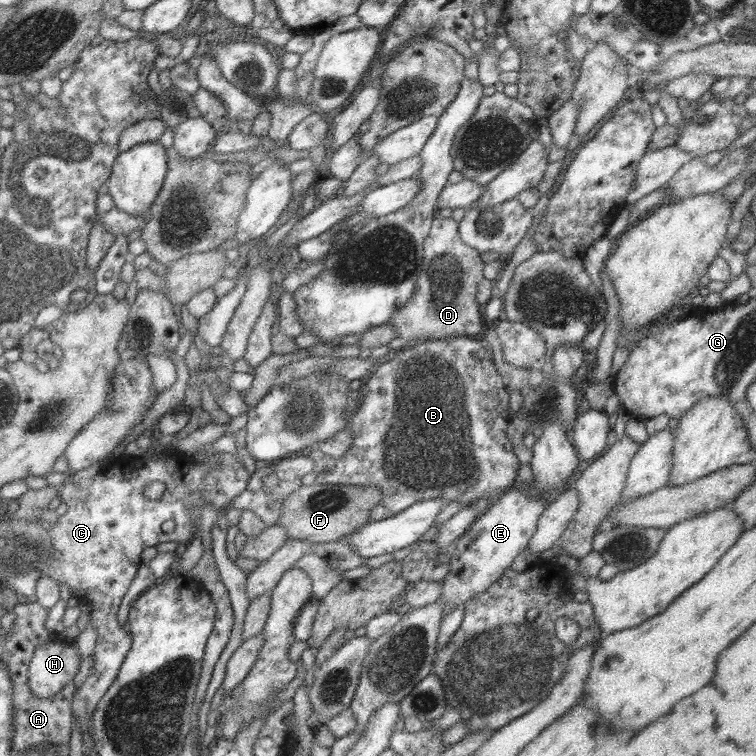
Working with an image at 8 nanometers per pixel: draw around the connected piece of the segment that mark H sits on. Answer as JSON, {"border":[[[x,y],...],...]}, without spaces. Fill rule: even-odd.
{"border":[[[74,641],[45,642],[35,646],[31,661],[27,666],[27,687],[31,695],[37,698],[49,698],[73,681],[78,673],[80,654]]]}

